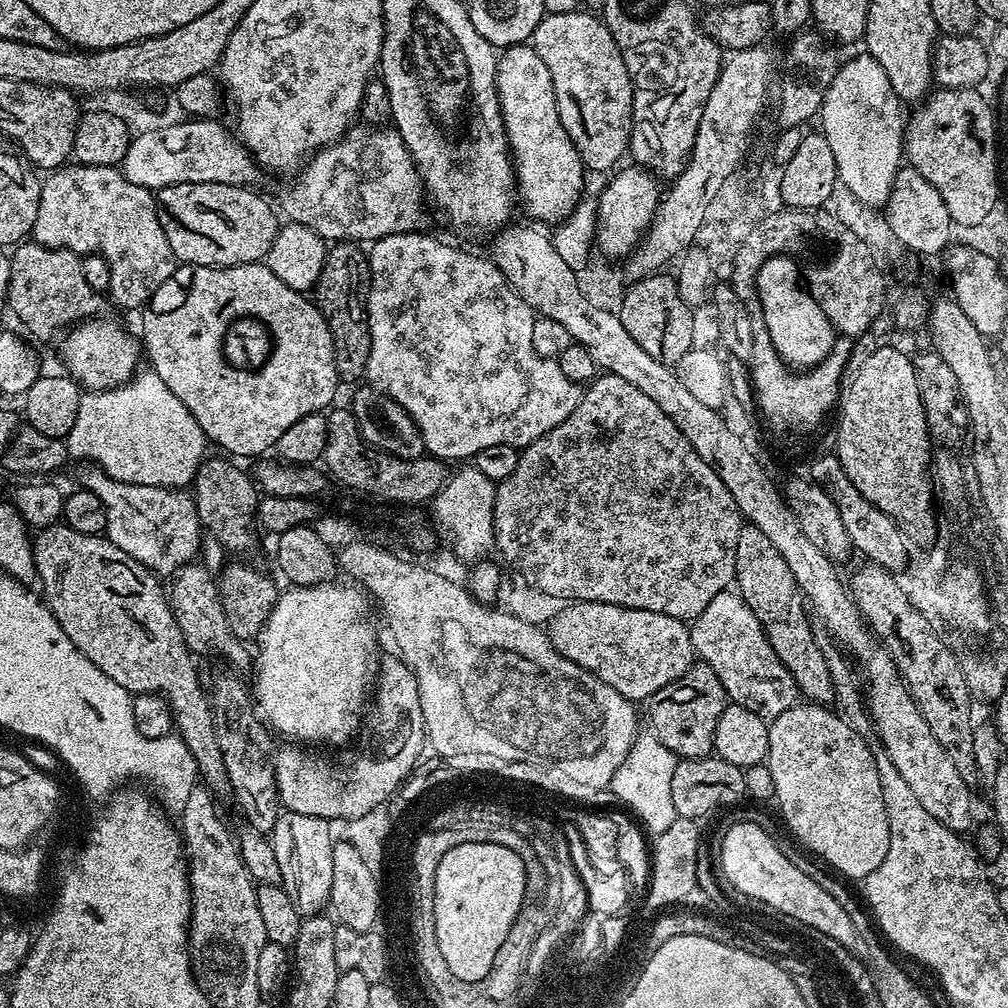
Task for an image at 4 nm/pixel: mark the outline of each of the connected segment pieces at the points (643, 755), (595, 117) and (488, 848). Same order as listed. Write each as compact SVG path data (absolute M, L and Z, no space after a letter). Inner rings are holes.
M640 734L630 746L630 754L626 754L626 762L618 766L612 779L611 790L616 795L617 801L621 805L624 803L626 807L632 808L631 815L637 816L641 825L652 820L652 824L647 829L649 833L655 834L666 830L666 826L670 826L674 818L670 802L670 782L674 778L677 759L674 753L666 750L666 746L662 746L662 742L658 742L656 736Z
M588 10L566 14L549 12L538 22L530 43L538 58L546 62L546 70L550 70L550 78L554 82L554 98L558 102L558 118L566 134L570 134L576 144L585 169L589 173L604 172L612 167L615 169L621 163L619 160L629 151L628 140L632 137L632 79L603 19Z
M466 842L443 855L434 881L434 926L442 958L462 982L478 982L494 966L510 926L526 903L529 883L524 865L514 850L490 842Z

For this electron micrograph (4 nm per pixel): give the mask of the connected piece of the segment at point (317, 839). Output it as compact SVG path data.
M287 810L281 811L276 819L276 825L272 827L270 839L274 855L278 858L278 870L282 870L280 884L286 890L286 894L294 902L294 906L300 911L301 917L315 916L323 913L330 904L330 882L334 882L334 854L332 845L333 825L329 821L311 816L310 814L294 814Z

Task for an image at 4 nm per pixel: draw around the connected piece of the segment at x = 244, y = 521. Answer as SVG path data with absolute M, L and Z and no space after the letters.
M205 459L198 469L196 478L190 485L192 499L196 501L196 509L198 510L198 518L203 527L209 532L213 532L224 547L225 553L232 552L248 552L256 544L257 525L254 521L258 516L258 485L251 475L248 476L239 468L239 463L233 462L231 459L224 460Z

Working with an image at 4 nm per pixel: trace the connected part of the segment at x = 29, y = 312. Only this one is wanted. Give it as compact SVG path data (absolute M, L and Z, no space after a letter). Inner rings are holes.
M21 242L11 249L7 311L10 310L40 340L85 321L99 317L105 297L90 290L82 274L82 259L65 248L47 248L35 242Z

